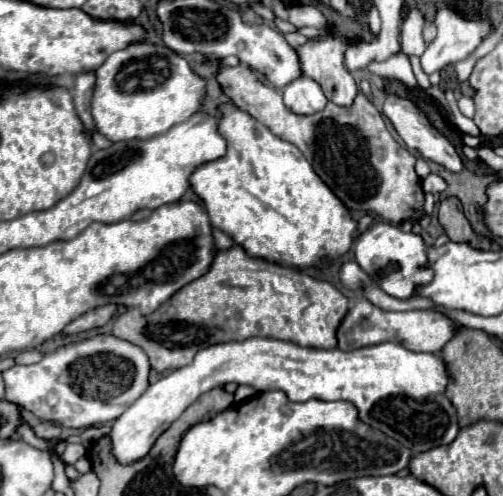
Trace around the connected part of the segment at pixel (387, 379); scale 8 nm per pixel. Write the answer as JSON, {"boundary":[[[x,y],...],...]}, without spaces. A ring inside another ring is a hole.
{"boundary":[[[253,337],[241,343],[221,343],[211,345],[199,351],[191,365],[175,369],[167,377],[161,377],[157,383],[149,385],[147,391],[113,423],[109,437],[113,443],[113,455],[121,463],[133,463],[147,455],[155,439],[203,393],[213,387],[223,387],[225,383],[237,385],[251,385],[255,391],[271,391],[279,389],[285,391],[291,401],[307,401],[307,399],[323,399],[323,401],[349,401],[357,407],[359,419],[369,427],[383,431],[385,435],[393,437],[395,441],[403,443],[413,453],[429,451],[439,445],[449,445],[457,433],[457,411],[445,395],[449,375],[443,357],[437,353],[415,353],[407,351],[407,347],[399,343],[379,343],[369,345],[353,351],[339,351],[339,349],[305,349],[289,341],[267,339],[267,337]]]}

